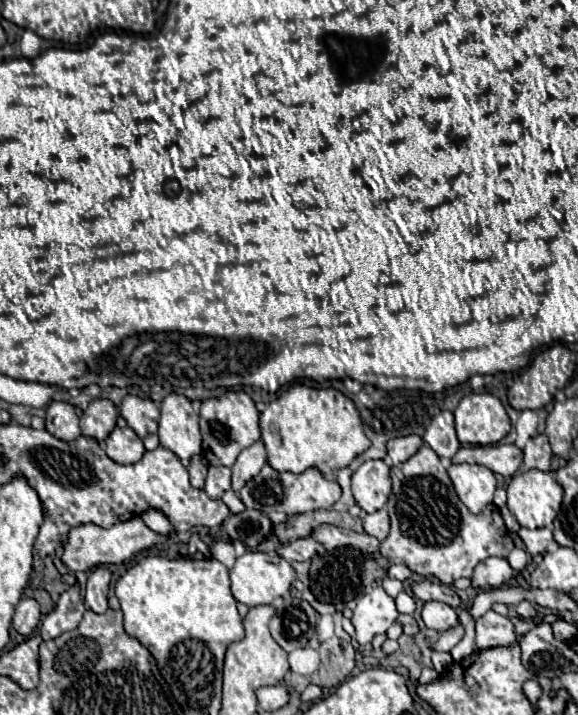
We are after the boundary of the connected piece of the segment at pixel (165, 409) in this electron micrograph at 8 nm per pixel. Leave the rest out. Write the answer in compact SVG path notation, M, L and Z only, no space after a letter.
M170 393L160 403L160 421L158 421L160 445L176 453L182 463L188 463L190 457L202 451L202 435L198 429L198 415L192 409L190 399L178 393Z

